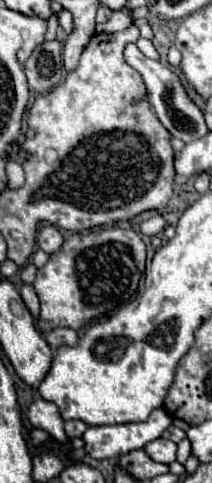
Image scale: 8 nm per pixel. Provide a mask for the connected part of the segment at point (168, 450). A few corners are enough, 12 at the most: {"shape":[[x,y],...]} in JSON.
{"shape":[[157,438],[145,446],[155,462],[175,462],[177,444]]}

